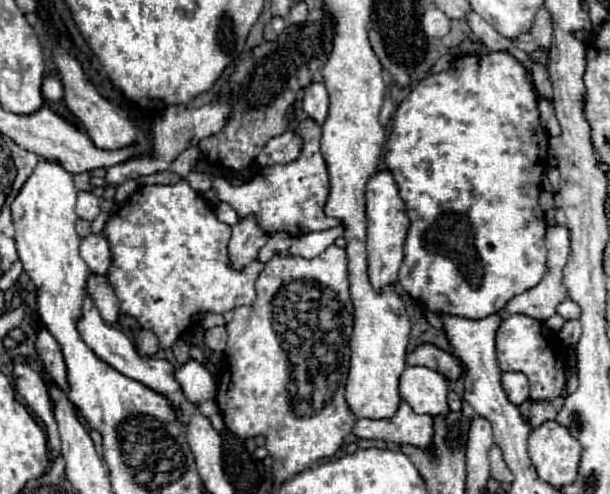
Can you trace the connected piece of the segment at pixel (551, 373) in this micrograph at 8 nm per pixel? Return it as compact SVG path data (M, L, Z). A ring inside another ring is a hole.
M510 314L502 320L496 334L496 356L502 372L524 372L530 380L530 400L532 402L552 402L558 404L562 390L566 386L566 366L564 354L558 360L552 346L548 344L544 324L536 318Z

